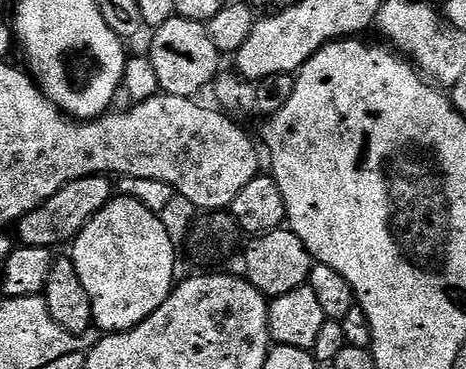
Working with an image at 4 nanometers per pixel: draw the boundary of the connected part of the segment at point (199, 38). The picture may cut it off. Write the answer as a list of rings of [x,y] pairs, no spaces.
[[[175,16],[167,20],[167,24],[156,27],[152,34],[153,43],[147,50],[147,57],[154,65],[158,84],[164,93],[196,99],[197,93],[204,86],[205,89],[212,87],[214,78],[222,69],[223,58],[217,53],[215,44],[211,44],[211,36],[206,23]]]

